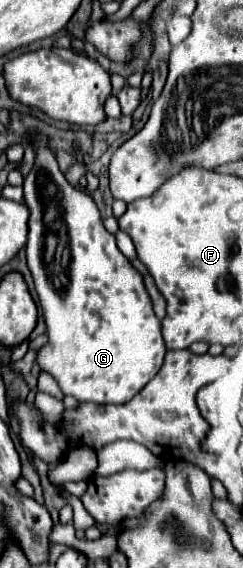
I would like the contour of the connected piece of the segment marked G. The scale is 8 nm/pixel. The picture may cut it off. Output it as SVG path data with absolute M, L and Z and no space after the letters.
M25 133L23 143L31 145L35 151L35 167L23 181L25 201L31 211L27 263L35 279L49 333L49 345L39 349L39 367L49 371L57 379L61 391L73 395L77 401L125 403L159 371L159 365L163 363L167 349L161 337L161 321L151 309L141 275L119 251L115 235L103 227L91 195L71 187L59 171L47 137L43 133Z

